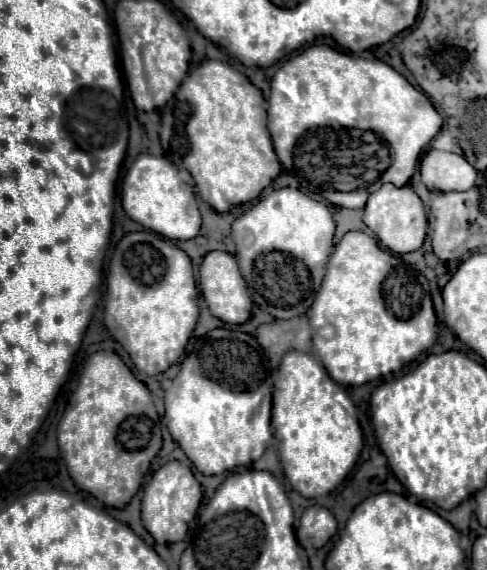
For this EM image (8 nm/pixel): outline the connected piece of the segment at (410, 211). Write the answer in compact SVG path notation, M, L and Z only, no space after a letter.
M382 184L380 190L370 194L362 220L376 234L380 246L388 248L394 254L414 252L422 246L422 242L426 238L426 228L428 228L426 210L424 210L422 200L410 186L396 188L394 184Z

